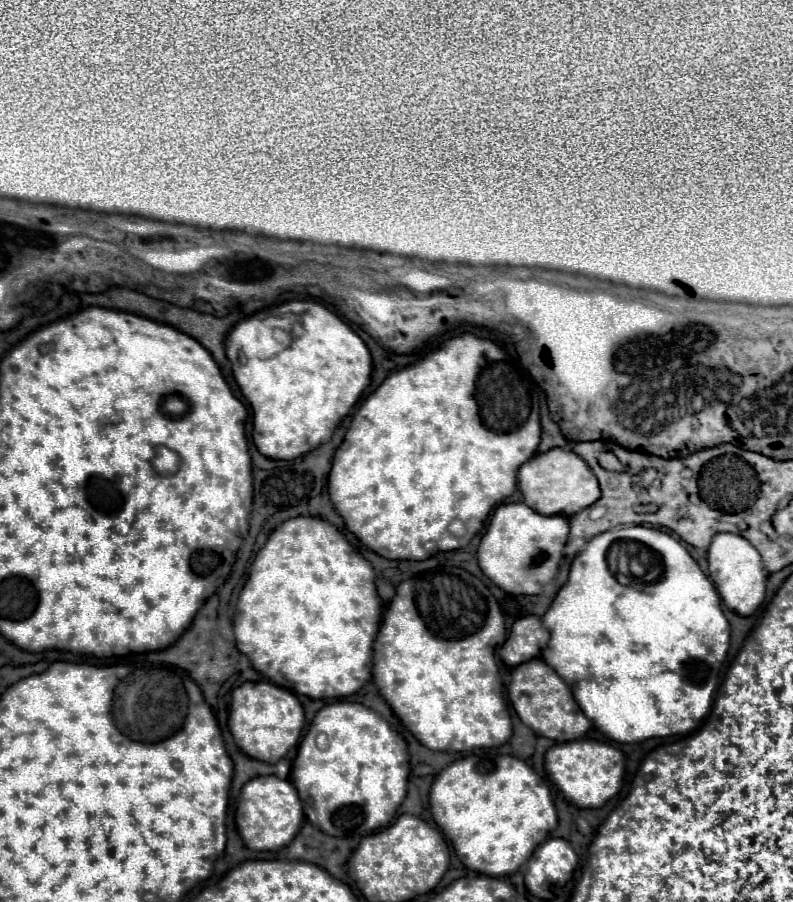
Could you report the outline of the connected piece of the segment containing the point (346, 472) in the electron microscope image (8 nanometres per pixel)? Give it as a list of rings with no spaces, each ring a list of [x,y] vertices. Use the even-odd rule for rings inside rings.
[[[460,334],[460,336],[454,336],[450,340],[446,340],[440,348],[436,348],[434,352],[427,354],[424,358],[412,364],[412,366],[406,366],[402,370],[396,370],[392,372],[380,386],[376,392],[372,392],[366,402],[360,404],[360,408],[356,410],[354,418],[342,444],[336,450],[332,461],[332,470],[330,470],[330,478],[328,478],[327,488],[328,494],[330,494],[330,500],[334,504],[334,508],[338,510],[338,514],[344,518],[346,522],[346,528],[364,544],[368,546],[370,550],[374,550],[378,556],[382,558],[388,558],[388,560],[426,560],[430,556],[434,556],[436,552],[446,552],[446,550],[458,550],[458,548],[464,548],[476,532],[482,530],[488,514],[492,512],[492,508],[504,500],[506,496],[510,496],[516,488],[516,472],[520,468],[520,464],[528,462],[534,454],[536,454],[536,448],[538,448],[538,442],[540,442],[540,416],[536,412],[536,402],[530,400],[530,416],[528,420],[512,430],[512,432],[504,432],[504,434],[496,434],[492,430],[488,430],[486,426],[482,426],[480,422],[480,414],[478,414],[478,404],[474,400],[474,390],[476,390],[476,380],[478,380],[478,374],[492,362],[502,362],[506,360],[506,354],[490,340],[486,338],[480,338],[480,336],[474,336],[474,334]],[[454,520],[460,520],[464,522],[466,526],[466,532],[462,536],[454,536],[448,526],[450,522]]]

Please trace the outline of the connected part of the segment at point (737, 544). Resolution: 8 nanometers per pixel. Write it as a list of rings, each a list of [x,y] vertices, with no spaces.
[[[730,532],[716,534],[708,548],[708,570],[722,602],[736,614],[752,616],[758,610],[758,606],[764,602],[768,572],[762,564],[760,552],[744,536]]]

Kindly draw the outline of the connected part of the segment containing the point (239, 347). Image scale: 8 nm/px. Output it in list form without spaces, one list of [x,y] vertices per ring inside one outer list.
[[[294,300],[284,302],[275,308],[262,310],[258,314],[253,314],[250,318],[237,323],[226,338],[226,356],[232,362],[232,372],[234,378],[238,376],[238,386],[244,394],[244,398],[250,402],[252,406],[252,414],[254,414],[254,444],[258,446],[260,454],[274,458],[274,460],[294,460],[314,448],[318,448],[320,444],[328,442],[328,438],[334,434],[336,426],[340,424],[340,420],[350,412],[350,408],[357,404],[362,397],[362,393],[366,386],[370,384],[372,372],[372,358],[370,352],[366,348],[366,344],[362,342],[362,338],[356,334],[351,326],[342,320],[336,313],[330,311],[326,305],[316,300]]]

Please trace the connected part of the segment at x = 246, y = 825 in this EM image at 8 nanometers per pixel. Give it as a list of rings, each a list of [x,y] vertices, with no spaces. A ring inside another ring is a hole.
[[[258,776],[242,786],[238,808],[236,808],[236,826],[248,848],[278,850],[286,846],[296,836],[302,818],[304,812],[298,792],[288,780],[280,780],[276,776]]]

